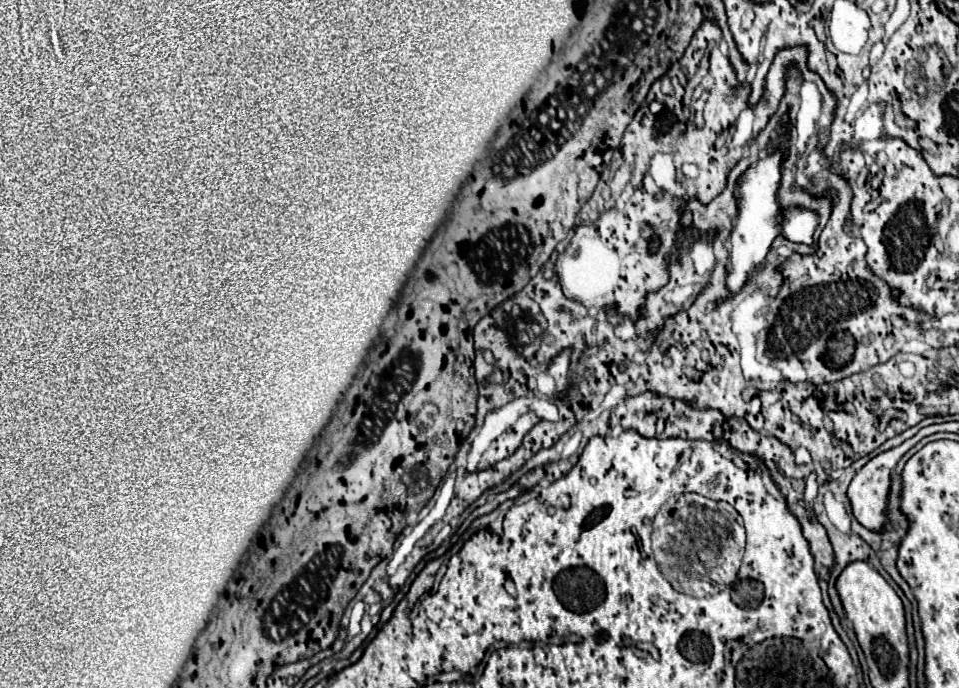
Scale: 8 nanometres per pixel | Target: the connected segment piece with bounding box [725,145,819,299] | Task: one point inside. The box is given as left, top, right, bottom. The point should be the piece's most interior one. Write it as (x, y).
(760, 218)

